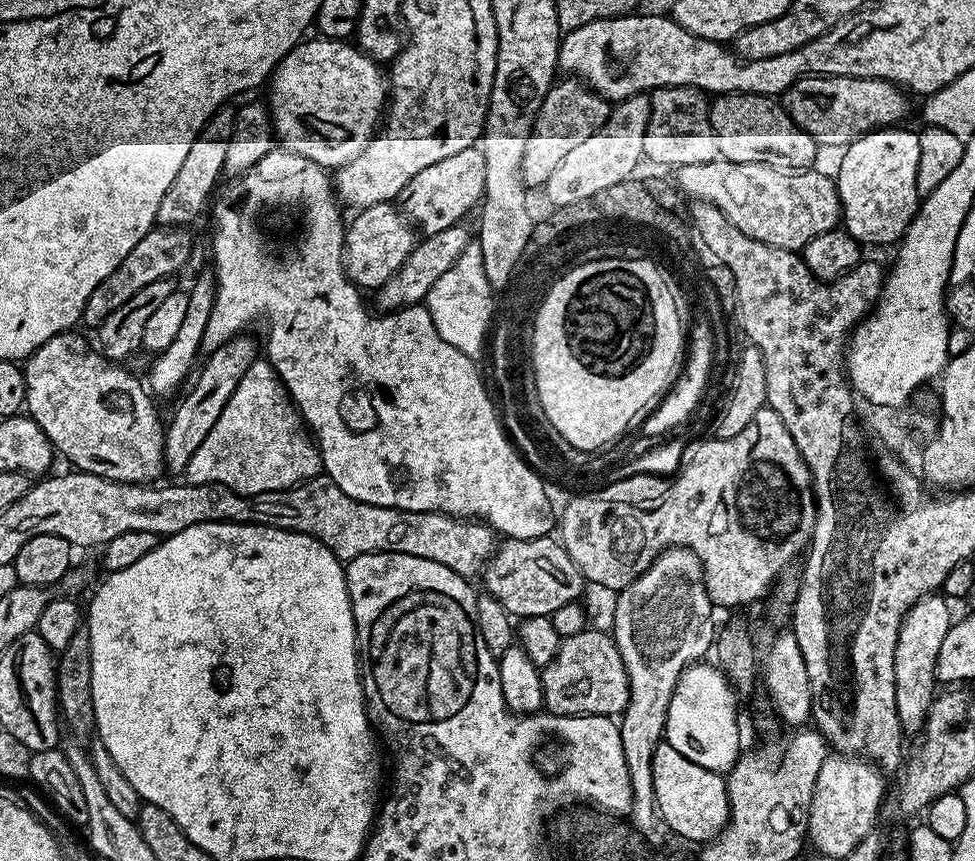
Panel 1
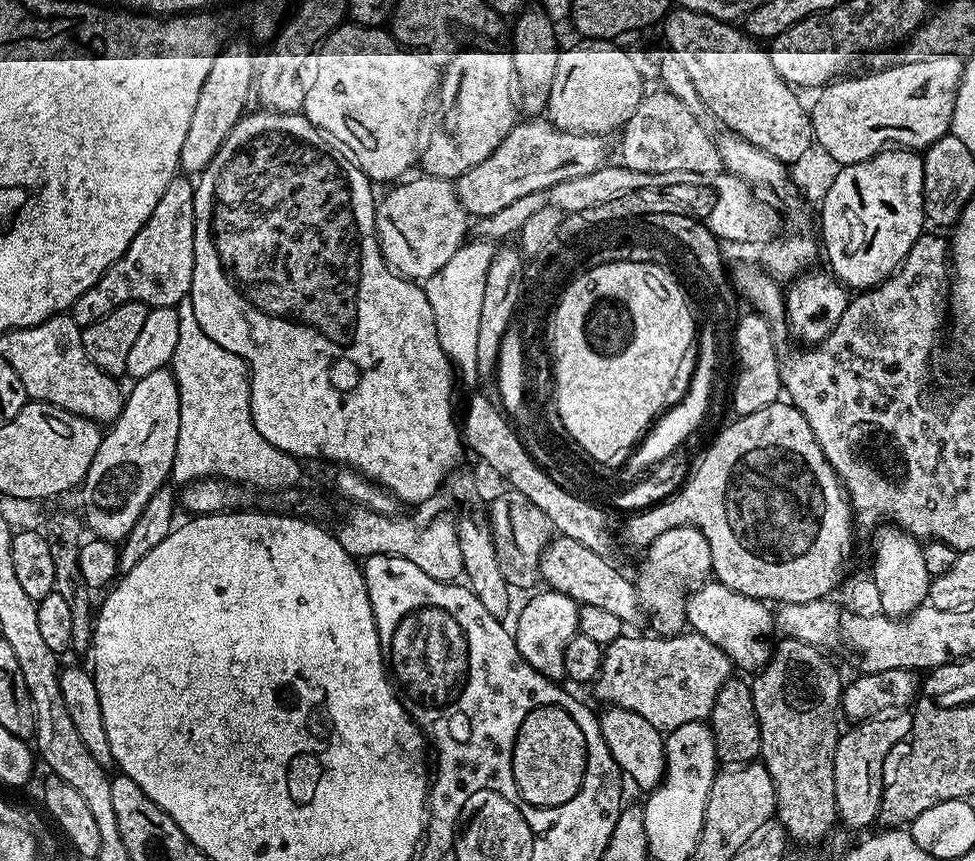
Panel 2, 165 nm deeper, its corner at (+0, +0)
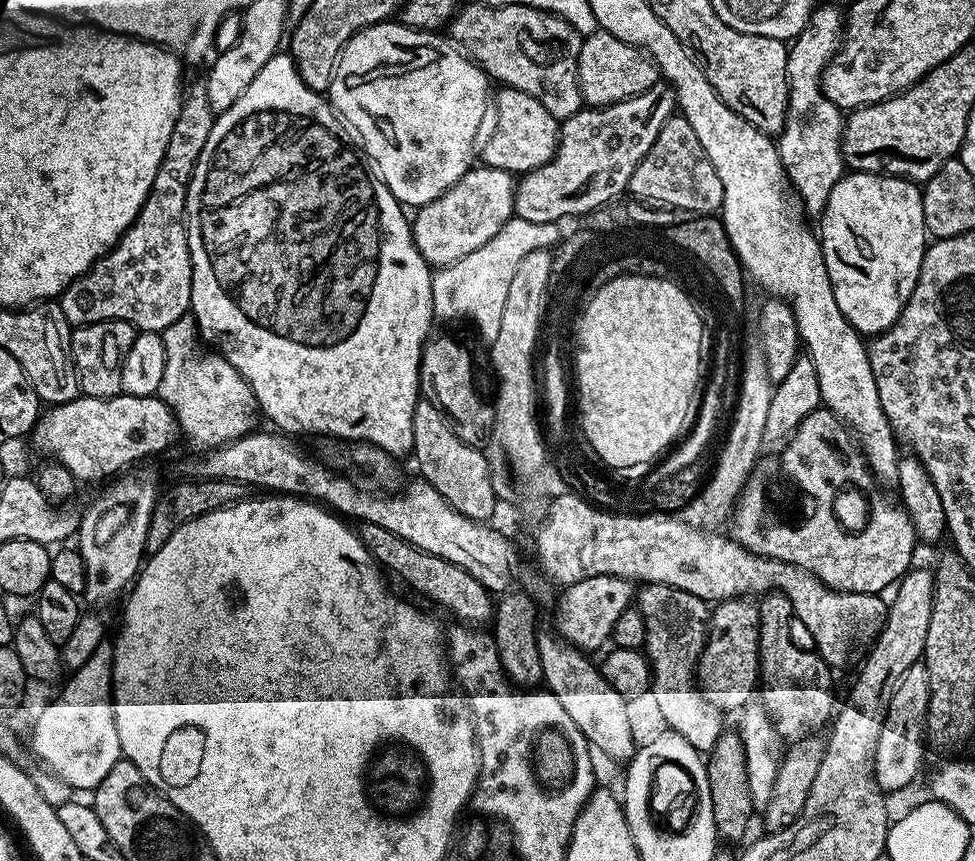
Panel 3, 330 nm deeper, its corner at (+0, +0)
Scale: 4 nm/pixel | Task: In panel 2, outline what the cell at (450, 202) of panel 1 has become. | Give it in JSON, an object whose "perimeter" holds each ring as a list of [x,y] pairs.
{"perimeter":[[[546,118],[525,119],[515,124],[486,162],[478,162],[478,166],[466,170],[466,174],[454,181],[457,197],[469,217],[498,214],[498,210],[510,206],[510,202],[518,202],[518,198],[526,198],[526,194],[548,192],[570,178],[594,174],[609,159],[604,143],[603,136],[558,130]]]}

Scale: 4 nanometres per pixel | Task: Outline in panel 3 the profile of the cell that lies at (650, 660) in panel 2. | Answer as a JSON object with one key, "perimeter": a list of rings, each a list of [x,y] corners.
{"perimeter":[[[751,599],[721,600],[710,616],[708,638],[698,665],[698,684],[715,708],[731,714],[753,699],[760,675],[760,609]]]}

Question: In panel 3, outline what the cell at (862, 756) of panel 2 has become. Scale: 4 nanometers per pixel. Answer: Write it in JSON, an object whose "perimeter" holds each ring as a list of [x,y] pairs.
{"perimeter":[[[914,662],[903,675],[890,702],[890,710],[879,734],[873,760],[873,772],[881,791],[891,794],[904,789],[916,776],[924,756],[929,710],[929,674],[922,662]]]}

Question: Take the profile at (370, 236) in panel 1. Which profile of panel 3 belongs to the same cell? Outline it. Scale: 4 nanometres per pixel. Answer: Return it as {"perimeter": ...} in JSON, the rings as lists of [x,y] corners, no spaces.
{"perimeter":[[[480,164],[434,202],[417,209],[411,223],[412,236],[424,260],[431,267],[444,267],[490,242],[515,213],[515,185],[511,173]]]}

